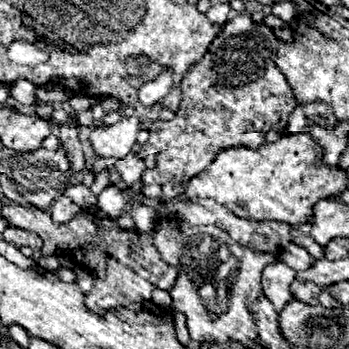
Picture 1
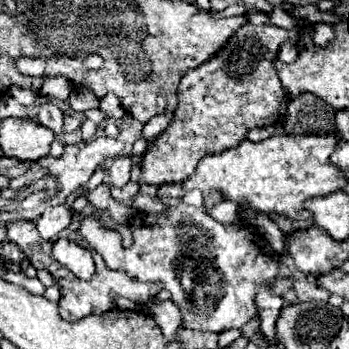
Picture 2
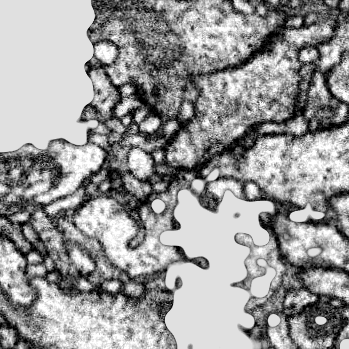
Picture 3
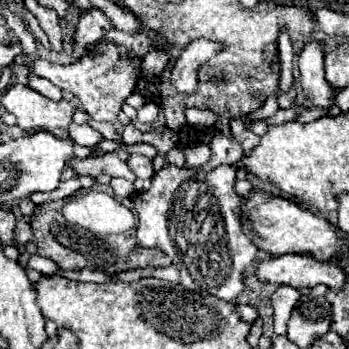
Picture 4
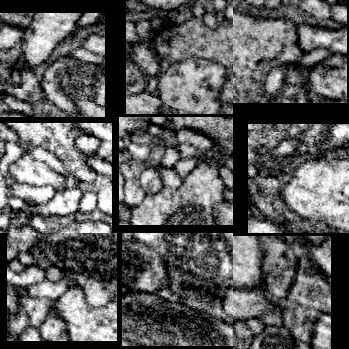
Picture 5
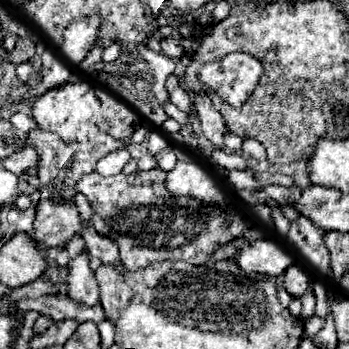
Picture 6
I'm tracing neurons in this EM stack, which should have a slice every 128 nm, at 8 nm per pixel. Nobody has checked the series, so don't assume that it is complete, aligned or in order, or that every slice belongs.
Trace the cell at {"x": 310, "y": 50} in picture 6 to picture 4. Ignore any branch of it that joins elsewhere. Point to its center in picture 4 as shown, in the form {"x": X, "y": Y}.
{"x": 251, "y": 70}

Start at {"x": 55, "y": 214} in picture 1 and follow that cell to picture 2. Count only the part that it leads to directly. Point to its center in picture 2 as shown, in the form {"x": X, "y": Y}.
{"x": 57, "y": 218}

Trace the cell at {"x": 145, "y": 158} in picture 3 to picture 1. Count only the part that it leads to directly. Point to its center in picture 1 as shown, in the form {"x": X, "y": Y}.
{"x": 131, "y": 169}

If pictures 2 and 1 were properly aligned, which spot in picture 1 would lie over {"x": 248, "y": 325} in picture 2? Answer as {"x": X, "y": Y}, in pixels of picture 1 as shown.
{"x": 264, "y": 322}

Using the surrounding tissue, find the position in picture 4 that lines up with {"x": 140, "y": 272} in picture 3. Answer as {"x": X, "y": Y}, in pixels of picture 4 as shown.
{"x": 132, "y": 265}

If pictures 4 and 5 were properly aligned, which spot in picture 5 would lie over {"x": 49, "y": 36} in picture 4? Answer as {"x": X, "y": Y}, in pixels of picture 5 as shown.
{"x": 13, "y": 59}

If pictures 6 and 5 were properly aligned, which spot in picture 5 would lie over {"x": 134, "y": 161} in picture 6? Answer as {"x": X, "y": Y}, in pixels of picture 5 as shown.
{"x": 99, "y": 201}

